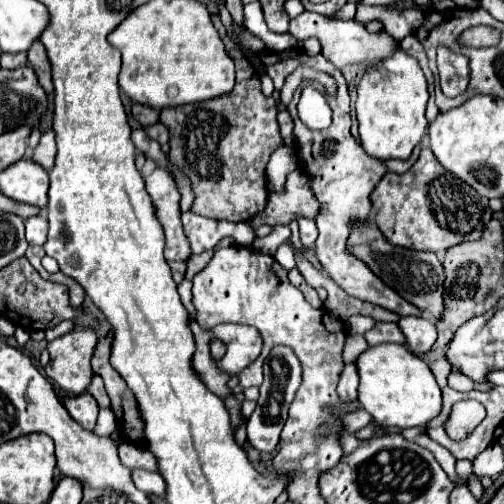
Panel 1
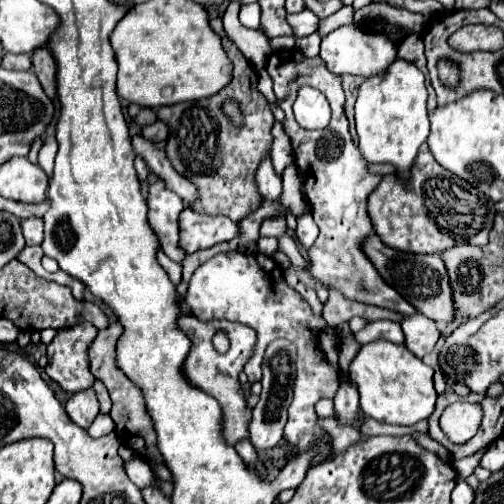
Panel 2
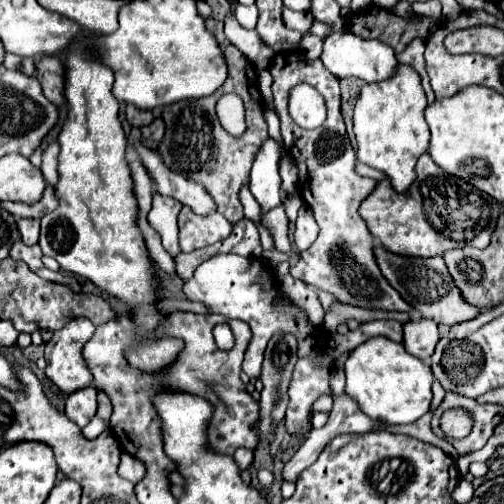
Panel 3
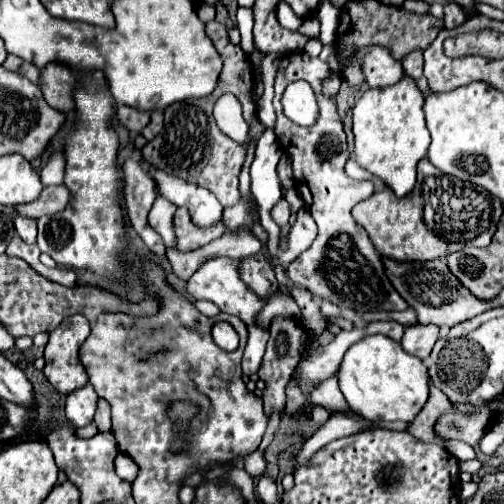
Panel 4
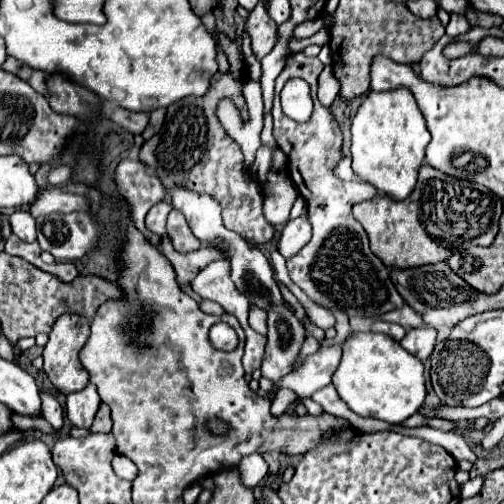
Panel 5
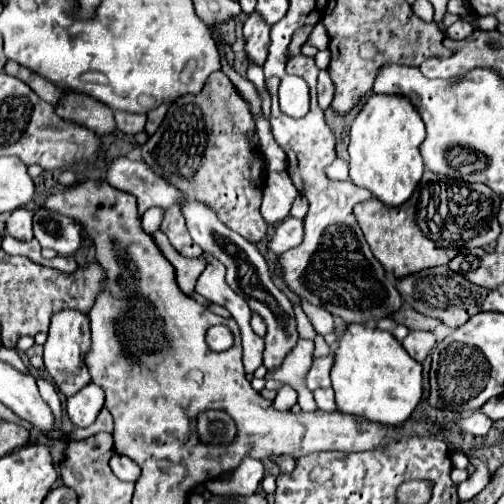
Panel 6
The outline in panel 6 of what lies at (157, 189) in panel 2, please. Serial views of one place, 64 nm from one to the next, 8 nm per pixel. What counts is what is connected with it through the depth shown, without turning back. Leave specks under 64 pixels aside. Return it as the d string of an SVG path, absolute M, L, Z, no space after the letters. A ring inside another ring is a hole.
M150 208L150 210L146 210L141 217L141 225L144 228L144 232L148 232L148 234L152 234L152 232L156 232L158 228L160 228L160 220L162 220L162 208Z

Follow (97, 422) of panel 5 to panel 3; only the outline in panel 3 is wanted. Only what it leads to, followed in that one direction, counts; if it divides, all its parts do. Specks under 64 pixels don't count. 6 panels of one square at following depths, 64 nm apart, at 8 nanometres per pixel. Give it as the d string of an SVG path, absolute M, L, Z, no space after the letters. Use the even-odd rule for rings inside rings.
M98 392L98 414L96 416L102 420L108 420L110 414L112 414L112 404L110 404L108 396L104 392Z

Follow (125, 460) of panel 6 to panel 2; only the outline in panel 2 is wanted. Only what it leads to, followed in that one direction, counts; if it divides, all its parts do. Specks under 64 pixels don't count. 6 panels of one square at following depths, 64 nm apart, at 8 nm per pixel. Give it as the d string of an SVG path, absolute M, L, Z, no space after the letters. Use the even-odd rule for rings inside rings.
M128 460L124 462L124 472L126 476L138 486L138 488L144 488L144 486L150 486L154 484L154 474L150 470L150 466L144 462L144 460Z

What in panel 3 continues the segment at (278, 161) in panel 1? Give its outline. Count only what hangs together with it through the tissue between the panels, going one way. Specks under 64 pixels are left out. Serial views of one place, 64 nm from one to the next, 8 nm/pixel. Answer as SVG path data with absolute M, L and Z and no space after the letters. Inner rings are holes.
M266 102L266 110L264 110L264 118L266 118L266 124L268 124L268 130L270 130L270 136L278 142L278 144L282 144L282 140L280 140L280 122L278 122L278 116L276 116L276 112L272 112L270 110L270 106L268 106L268 102Z

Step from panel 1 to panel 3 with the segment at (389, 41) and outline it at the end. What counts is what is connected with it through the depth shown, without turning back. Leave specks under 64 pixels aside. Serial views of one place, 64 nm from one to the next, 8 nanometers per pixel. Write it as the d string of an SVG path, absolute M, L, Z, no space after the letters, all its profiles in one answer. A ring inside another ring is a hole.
M284 6L282 10L282 20L290 30L298 30L298 32L308 32L312 26L312 14L310 12L294 12L290 8ZM340 30L332 36L328 36L324 40L324 52L322 52L322 62L324 66L336 76L336 78L348 78L348 76L356 76L356 78L362 78L366 80L368 84L372 82L382 82L382 80L388 80L394 76L396 72L396 66L398 66L398 60L396 60L396 54L394 50L380 42L380 40L360 40L360 38L354 38L352 34Z

